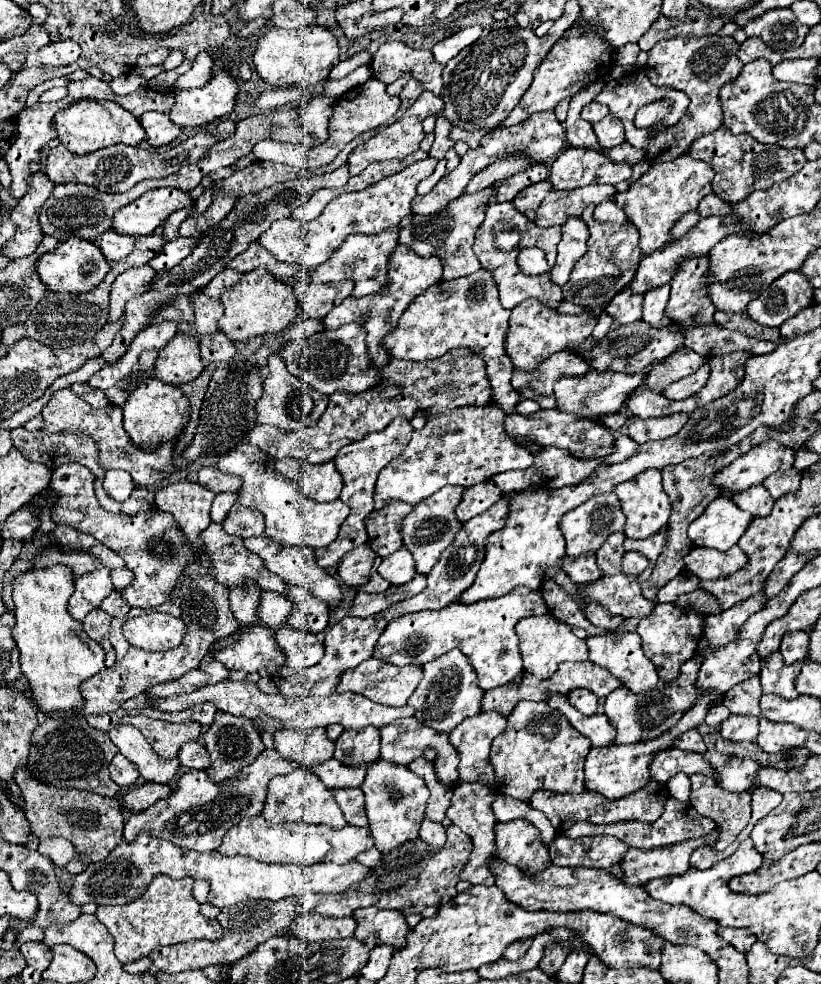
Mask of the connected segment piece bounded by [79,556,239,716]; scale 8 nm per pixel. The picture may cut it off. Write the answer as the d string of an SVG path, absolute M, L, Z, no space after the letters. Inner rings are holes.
M199 556L195 558L179 576L179 586L171 592L169 600L161 606L157 606L154 609L149 610L142 608L131 608L131 612L123 618L113 618L113 624L111 624L111 644L115 646L115 652L117 652L117 662L113 668L105 668L101 670L97 676L85 680L85 684L81 684L81 694L83 694L83 708L79 714L83 716L89 716L89 714L105 714L105 712L115 712L121 708L121 704L141 692L145 692L149 686L153 684L161 684L161 682L167 682L167 680L177 680L181 678L183 674L187 674L189 670L197 668L199 662L203 660L203 656L209 652L209 648L233 634L235 630L239 630L237 626L237 620L229 608L229 588L225 588L223 584L219 584L217 580L213 580L211 572L211 560L207 556ZM150 611L167 612L167 614L173 614L177 618L181 618L189 632L185 636L185 640L173 648L173 650L167 650L166 652L149 652L135 646L131 646L123 634L121 634L121 626L129 618L133 616L141 616L149 613Z

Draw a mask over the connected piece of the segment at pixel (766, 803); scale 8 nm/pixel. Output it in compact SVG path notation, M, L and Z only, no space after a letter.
M755 788L753 790L753 814L751 814L751 820L749 824L745 826L745 830L741 832L739 840L747 838L753 830L753 826L757 824L757 820L761 820L763 816L767 816L779 802L781 802L783 794L779 794L777 790L769 790L769 788Z

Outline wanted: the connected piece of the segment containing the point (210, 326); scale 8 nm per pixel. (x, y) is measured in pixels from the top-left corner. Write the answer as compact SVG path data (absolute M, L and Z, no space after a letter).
M203 292L193 294L193 302L195 302L195 330L197 330L197 338L203 340L207 336L211 336L213 332L217 332L217 320L223 316L223 306L219 300L211 300L207 298Z

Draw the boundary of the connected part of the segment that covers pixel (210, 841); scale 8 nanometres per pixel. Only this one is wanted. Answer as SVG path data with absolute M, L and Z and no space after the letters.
M263 750L253 764L245 766L233 780L225 780L225 784L213 784L205 770L189 770L185 776L181 776L171 798L159 800L151 808L129 816L125 822L125 840L133 840L139 832L151 832L153 836L171 840L181 848L213 852L221 846L221 840L231 826L245 816L257 816L263 810L269 780L273 776L293 772L297 766L297 762L281 758L275 750Z

